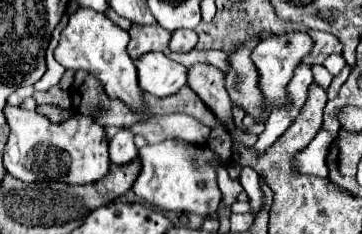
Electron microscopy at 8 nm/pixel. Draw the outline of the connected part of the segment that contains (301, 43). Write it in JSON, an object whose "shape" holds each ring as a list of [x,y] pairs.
{"shape":[[[287,33],[271,39],[263,39],[251,53],[251,61],[259,73],[259,91],[263,93],[263,109],[273,111],[279,101],[287,99],[287,81],[291,81],[295,67],[301,63],[301,59],[311,51],[311,39],[305,33]]]}

